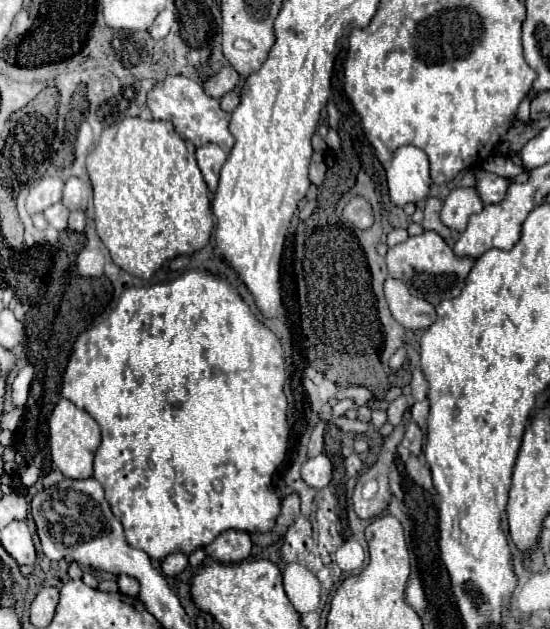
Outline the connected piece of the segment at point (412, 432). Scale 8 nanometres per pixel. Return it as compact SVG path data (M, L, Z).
M410 421L408 423L408 429L406 429L406 435L402 439L402 445L412 453L412 455L420 455L422 453L422 431L420 427Z

